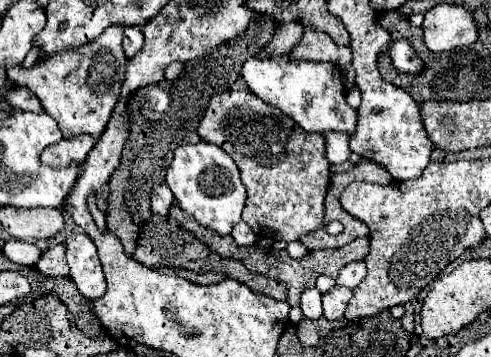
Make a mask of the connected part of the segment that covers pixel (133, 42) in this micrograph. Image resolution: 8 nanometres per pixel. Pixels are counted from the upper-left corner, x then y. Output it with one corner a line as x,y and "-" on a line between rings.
125,28
123,32
123,52
127,58
133,58
143,48
141,28

